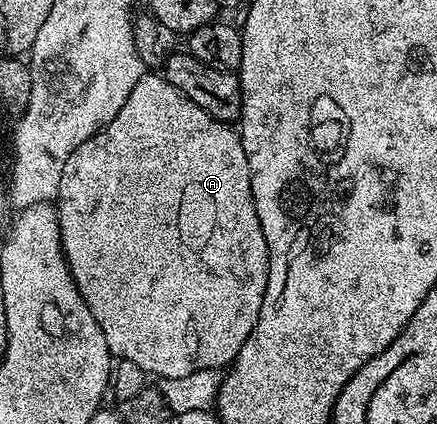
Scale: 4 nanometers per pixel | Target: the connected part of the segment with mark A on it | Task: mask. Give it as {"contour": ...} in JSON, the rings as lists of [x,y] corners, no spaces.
{"contour":[[[145,74],[136,83],[134,90],[130,90],[126,106],[118,110],[113,120],[98,134],[94,134],[94,138],[82,142],[82,146],[78,146],[70,158],[66,158],[54,207],[60,216],[60,241],[64,247],[68,272],[74,278],[86,306],[90,306],[90,314],[94,314],[98,326],[102,326],[102,334],[106,334],[106,346],[117,361],[125,360],[160,380],[186,378],[186,374],[194,374],[194,370],[224,370],[231,365],[238,350],[242,350],[242,342],[246,342],[246,338],[250,338],[250,330],[254,330],[268,285],[268,247],[250,190],[250,166],[246,150],[242,150],[239,131],[232,124],[210,118],[202,106],[190,102],[186,94],[170,86],[163,75]]]}

